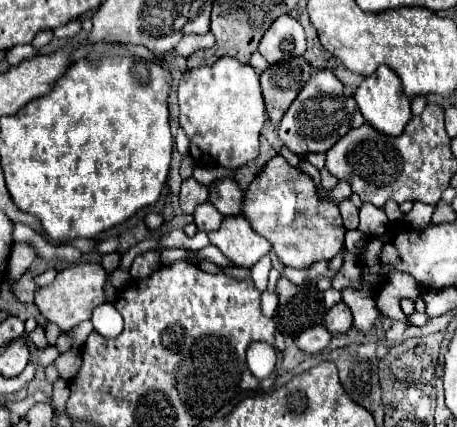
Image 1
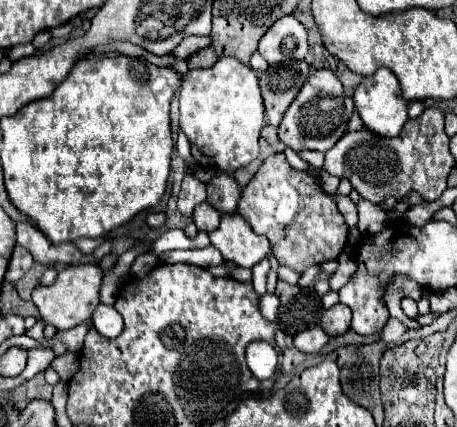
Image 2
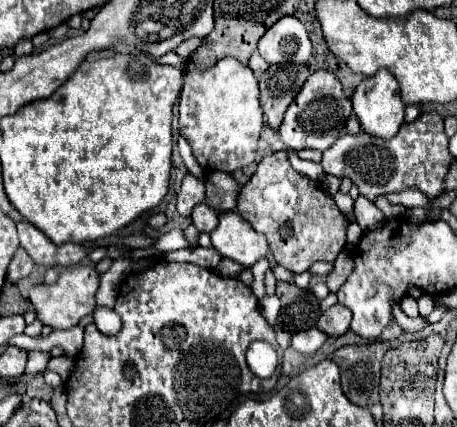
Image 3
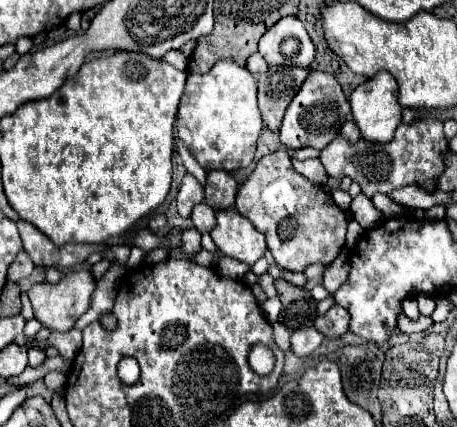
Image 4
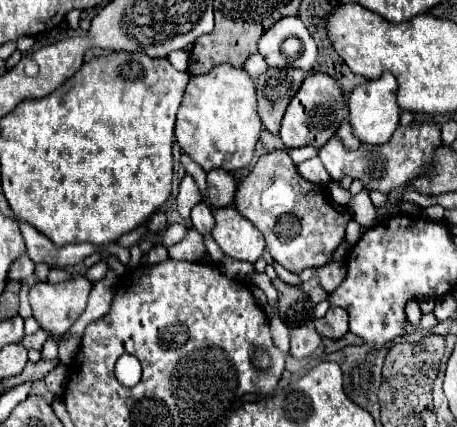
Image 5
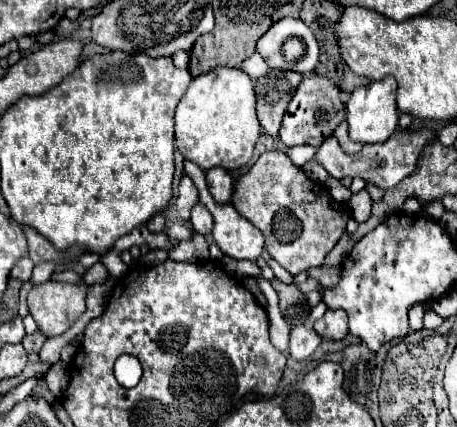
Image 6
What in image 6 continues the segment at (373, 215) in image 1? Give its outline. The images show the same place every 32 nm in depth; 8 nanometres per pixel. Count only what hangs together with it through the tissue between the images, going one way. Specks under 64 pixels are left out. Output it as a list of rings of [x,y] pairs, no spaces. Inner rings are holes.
[[[360,190],[358,194],[352,194],[352,198],[348,200],[350,214],[356,222],[364,222],[370,216],[370,206],[372,206],[372,198],[366,190]]]

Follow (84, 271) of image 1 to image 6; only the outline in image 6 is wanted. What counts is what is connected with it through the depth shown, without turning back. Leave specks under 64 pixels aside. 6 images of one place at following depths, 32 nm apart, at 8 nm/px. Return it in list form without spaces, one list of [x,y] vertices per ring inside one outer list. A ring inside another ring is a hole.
[[[46,282],[28,292],[28,310],[46,338],[64,334],[86,310],[86,288]]]

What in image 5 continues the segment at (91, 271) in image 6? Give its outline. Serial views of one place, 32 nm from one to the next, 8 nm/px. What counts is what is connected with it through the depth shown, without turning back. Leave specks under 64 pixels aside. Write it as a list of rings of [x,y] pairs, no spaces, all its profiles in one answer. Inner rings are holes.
[[[100,260],[98,264],[94,264],[92,268],[88,268],[88,272],[86,272],[86,278],[94,284],[94,282],[98,282],[98,280],[102,280],[104,276],[106,276],[106,272],[108,272],[108,264],[104,262],[104,260]]]

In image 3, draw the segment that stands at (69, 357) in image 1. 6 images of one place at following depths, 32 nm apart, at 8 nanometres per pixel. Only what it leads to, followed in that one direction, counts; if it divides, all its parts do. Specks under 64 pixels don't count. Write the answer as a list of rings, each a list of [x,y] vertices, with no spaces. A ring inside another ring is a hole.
[[[68,356],[50,358],[46,370],[54,370],[54,372],[58,372],[66,380],[72,374],[72,370],[74,370],[74,358],[68,358]]]

